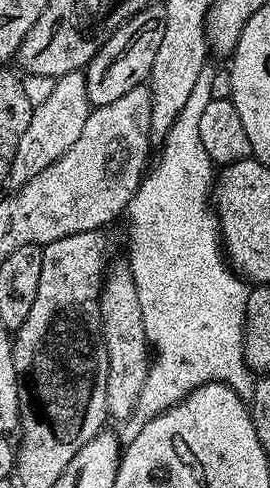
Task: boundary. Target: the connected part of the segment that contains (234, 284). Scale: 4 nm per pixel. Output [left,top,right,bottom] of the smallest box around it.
[127,63,254,425]

